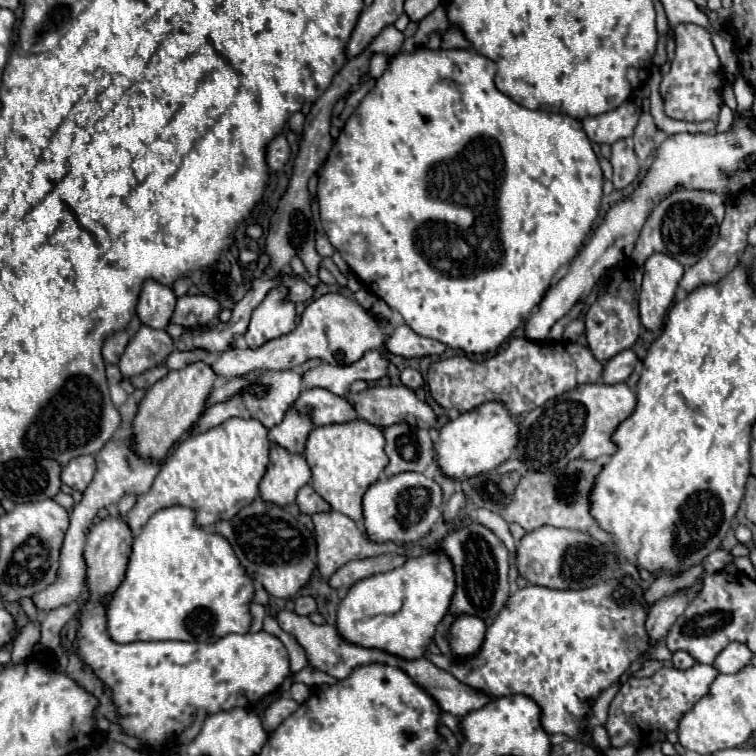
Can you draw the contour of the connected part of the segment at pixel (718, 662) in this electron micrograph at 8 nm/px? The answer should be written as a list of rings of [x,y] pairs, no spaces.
[[[730,642],[730,646],[726,646],[722,654],[718,654],[718,658],[714,660],[714,668],[724,674],[734,674],[744,666],[748,666],[750,658],[752,658],[752,652],[748,650],[746,644]]]

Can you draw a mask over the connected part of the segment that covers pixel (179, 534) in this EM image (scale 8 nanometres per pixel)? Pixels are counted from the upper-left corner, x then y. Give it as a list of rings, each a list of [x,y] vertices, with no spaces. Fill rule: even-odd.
[[[184,506],[162,508],[148,520],[148,524],[142,528],[140,536],[134,538],[130,562],[126,568],[126,578],[118,586],[118,590],[114,592],[114,596],[108,604],[108,632],[110,632],[110,638],[114,642],[120,642],[120,644],[136,642],[136,640],[212,640],[212,638],[220,638],[220,636],[226,636],[232,632],[246,634],[250,628],[250,622],[252,622],[252,616],[248,612],[248,604],[252,600],[252,594],[254,594],[252,580],[246,576],[244,568],[240,566],[240,562],[238,562],[232,546],[226,542],[226,538],[222,538],[214,532],[204,532],[202,528],[194,526],[194,510],[190,510],[190,508],[184,508]]]

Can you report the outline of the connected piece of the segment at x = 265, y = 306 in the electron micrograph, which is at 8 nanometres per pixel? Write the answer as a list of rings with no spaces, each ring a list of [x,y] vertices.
[[[278,286],[278,290],[270,290],[258,310],[254,310],[248,332],[244,336],[250,348],[262,346],[264,342],[284,336],[296,326],[296,304],[286,298],[288,286]]]

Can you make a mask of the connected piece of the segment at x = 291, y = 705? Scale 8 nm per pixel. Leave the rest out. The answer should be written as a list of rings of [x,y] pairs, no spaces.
[[[286,698],[286,704],[278,704],[278,700],[276,700],[276,702],[266,710],[266,726],[268,726],[270,730],[276,730],[278,724],[280,724],[284,718],[288,718],[296,708],[298,708],[298,702],[294,702],[292,698]]]

